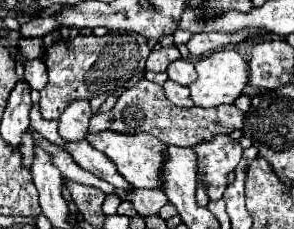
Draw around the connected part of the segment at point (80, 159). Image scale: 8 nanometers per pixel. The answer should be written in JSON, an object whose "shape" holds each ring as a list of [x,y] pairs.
{"shape":[[[85,139],[79,141],[79,143],[67,143],[67,151],[71,153],[73,161],[79,167],[83,167],[85,171],[97,175],[99,179],[105,179],[113,187],[119,187],[119,189],[125,189],[125,191],[131,189],[131,183],[127,183],[123,179],[123,175],[119,175],[117,167],[101,151],[93,149]]]}

